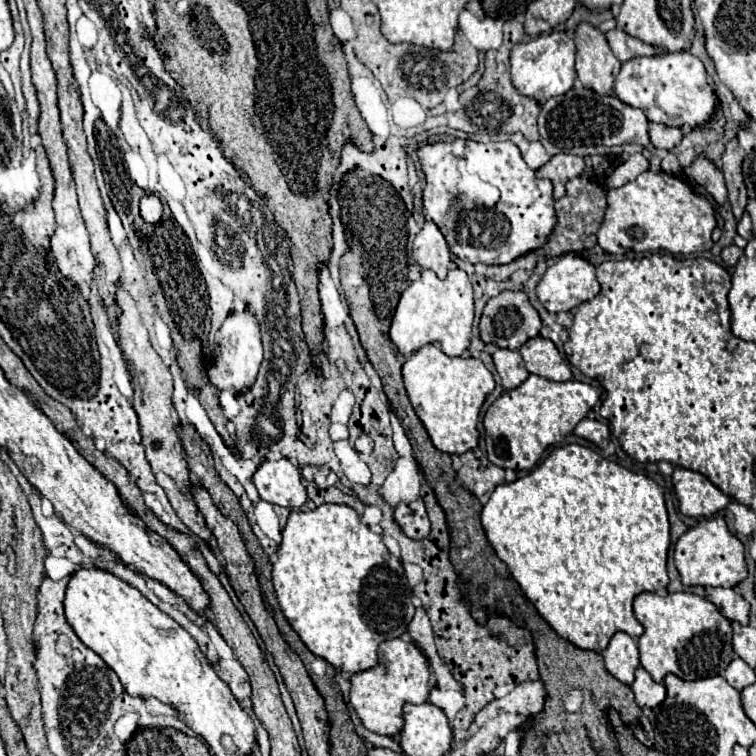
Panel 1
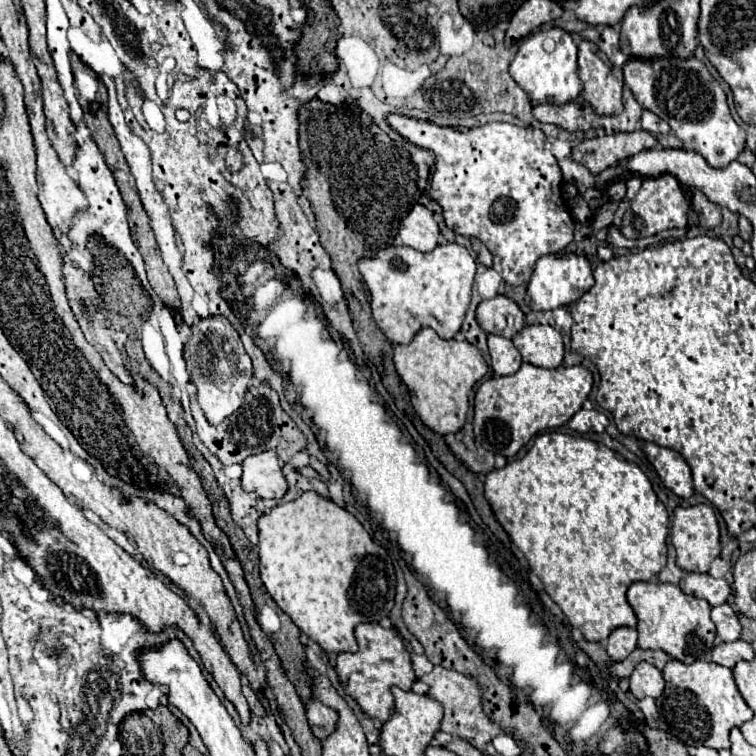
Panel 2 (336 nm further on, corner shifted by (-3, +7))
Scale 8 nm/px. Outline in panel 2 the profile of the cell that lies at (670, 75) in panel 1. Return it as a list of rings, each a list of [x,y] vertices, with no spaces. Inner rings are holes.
[[[697,57],[629,59],[623,65],[623,73],[625,87],[631,89],[639,105],[667,121],[671,133],[683,141],[685,149],[703,155],[711,167],[729,165],[745,149],[745,131],[731,117],[723,87]]]

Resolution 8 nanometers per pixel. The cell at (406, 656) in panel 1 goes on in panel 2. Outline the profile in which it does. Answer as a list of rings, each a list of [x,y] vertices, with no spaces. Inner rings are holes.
[[[379,623],[357,625],[355,637],[359,643],[359,651],[337,655],[337,659],[335,659],[337,675],[339,675],[347,695],[351,695],[369,717],[389,721],[389,717],[395,711],[395,699],[393,699],[391,687],[409,691],[417,679],[415,671],[413,671],[409,649],[395,629],[383,629]]]

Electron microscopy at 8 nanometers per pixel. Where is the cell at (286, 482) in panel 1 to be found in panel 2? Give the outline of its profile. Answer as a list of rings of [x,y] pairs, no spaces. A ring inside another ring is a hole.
[[[271,451],[251,455],[243,461],[241,485],[247,493],[255,493],[263,499],[281,499],[289,489],[279,457]]]

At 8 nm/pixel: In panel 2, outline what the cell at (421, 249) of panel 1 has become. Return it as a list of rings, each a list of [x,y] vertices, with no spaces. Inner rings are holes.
[[[415,205],[403,219],[399,229],[399,245],[413,247],[421,253],[431,253],[441,241],[441,229],[429,209]]]

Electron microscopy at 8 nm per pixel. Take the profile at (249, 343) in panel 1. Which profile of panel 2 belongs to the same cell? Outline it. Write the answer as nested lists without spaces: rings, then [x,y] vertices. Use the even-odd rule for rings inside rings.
[[[221,315],[207,317],[193,325],[191,337],[185,345],[185,361],[187,361],[187,371],[191,375],[191,381],[197,385],[199,405],[211,425],[221,423],[241,407],[243,395],[253,375],[251,357],[245,353],[239,333],[225,317]]]

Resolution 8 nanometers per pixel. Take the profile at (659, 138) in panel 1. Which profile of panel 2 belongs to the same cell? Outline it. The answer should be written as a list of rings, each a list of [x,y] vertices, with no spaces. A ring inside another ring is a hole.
[[[643,111],[641,127],[645,131],[649,131],[649,133],[661,133],[661,135],[669,133],[669,125],[663,119],[659,119],[655,113],[651,113],[651,111]]]

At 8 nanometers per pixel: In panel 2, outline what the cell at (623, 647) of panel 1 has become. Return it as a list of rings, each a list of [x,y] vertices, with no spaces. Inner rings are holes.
[[[617,627],[615,631],[611,631],[607,653],[613,661],[623,661],[635,647],[637,647],[637,629]]]

